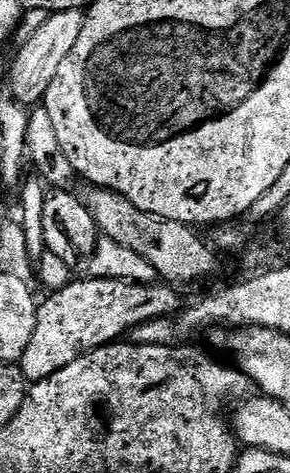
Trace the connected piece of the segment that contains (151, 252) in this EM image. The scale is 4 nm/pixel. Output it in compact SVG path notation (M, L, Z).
M94 187L89 191L91 193L85 194L84 200L98 225L99 234L107 241L115 241L128 247L128 251L136 251L140 259L147 261L158 272L163 282L174 287L183 287L182 285L190 285L193 281L202 281L213 275L214 268L218 265L214 258L215 250L210 250L194 234L197 232L191 226L157 217L148 211L140 211L136 203L128 203L124 195L113 193L111 189Z

